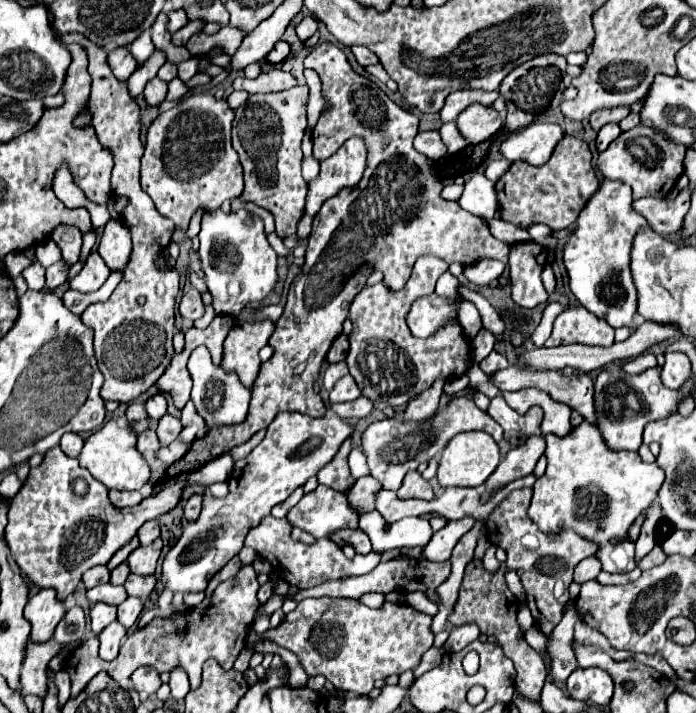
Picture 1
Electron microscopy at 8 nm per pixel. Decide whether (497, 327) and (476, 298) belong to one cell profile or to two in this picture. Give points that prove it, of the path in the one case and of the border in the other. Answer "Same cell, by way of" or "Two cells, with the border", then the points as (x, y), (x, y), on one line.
Same cell, by way of (488, 313)

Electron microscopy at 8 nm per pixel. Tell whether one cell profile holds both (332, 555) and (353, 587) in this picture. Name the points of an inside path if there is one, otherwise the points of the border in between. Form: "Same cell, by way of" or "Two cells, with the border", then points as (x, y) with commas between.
Two cells, with the border (318, 584), (323, 584), (330, 580), (367, 574), (380, 563), (382, 554)

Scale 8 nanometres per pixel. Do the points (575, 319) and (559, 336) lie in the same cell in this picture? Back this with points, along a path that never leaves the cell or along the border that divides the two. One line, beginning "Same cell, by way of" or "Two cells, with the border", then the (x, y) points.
Same cell, by way of (569, 326)

